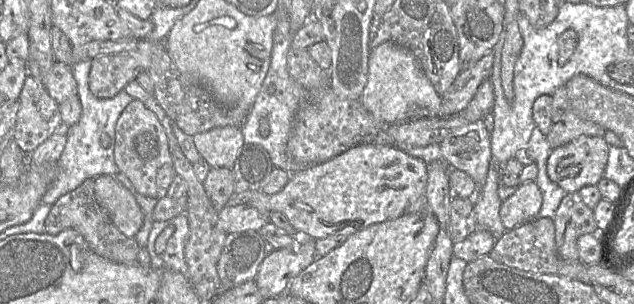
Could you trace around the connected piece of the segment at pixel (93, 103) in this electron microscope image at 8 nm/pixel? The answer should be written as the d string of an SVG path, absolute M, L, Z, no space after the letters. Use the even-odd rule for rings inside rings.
M86 59L74 63L72 66L82 113L78 122L69 127L67 141L56 164L55 177L44 193L41 203L52 205L58 198L76 189L88 178L96 178L104 174L110 176L118 174L119 169L114 160L115 129L119 116L133 98L125 89L112 98L96 98L89 89L91 63L92 59ZM103 133L108 134L111 138L108 147L104 147L101 144L100 139Z

